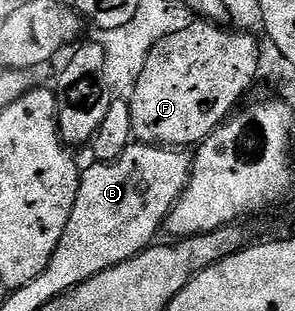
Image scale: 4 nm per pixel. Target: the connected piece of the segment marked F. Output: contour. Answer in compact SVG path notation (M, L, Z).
M195 19L192 26L163 38L155 45L143 73L136 82L129 102L132 110L134 140L140 144L156 144L179 150L197 146L210 137L239 107L238 99L258 80L259 41L254 41L249 31L222 28L221 23Z

